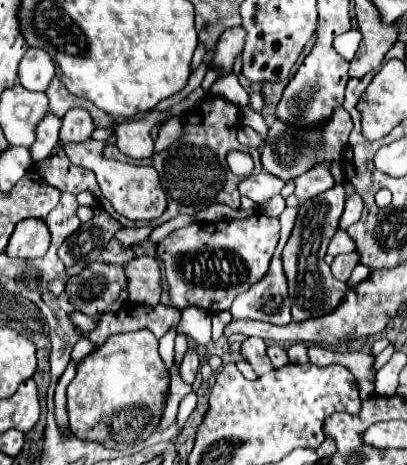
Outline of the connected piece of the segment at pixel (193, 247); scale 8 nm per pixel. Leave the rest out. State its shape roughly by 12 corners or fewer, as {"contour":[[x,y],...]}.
{"contour":[[279,219],[189,223],[155,247],[175,307],[225,311]]}

